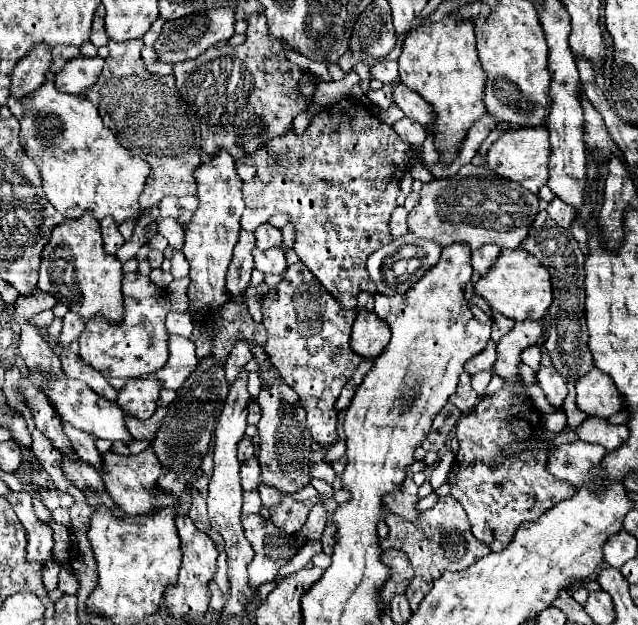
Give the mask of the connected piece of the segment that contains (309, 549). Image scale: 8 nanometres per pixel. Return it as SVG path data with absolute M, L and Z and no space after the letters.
M310 541L310 543L306 543L292 559L290 559L290 567L282 567L280 571L278 571L278 575L280 575L280 579L282 577L286 577L286 575L290 575L290 573L296 573L296 571L300 571L316 553L320 553L322 551L322 545L320 545L320 541Z

